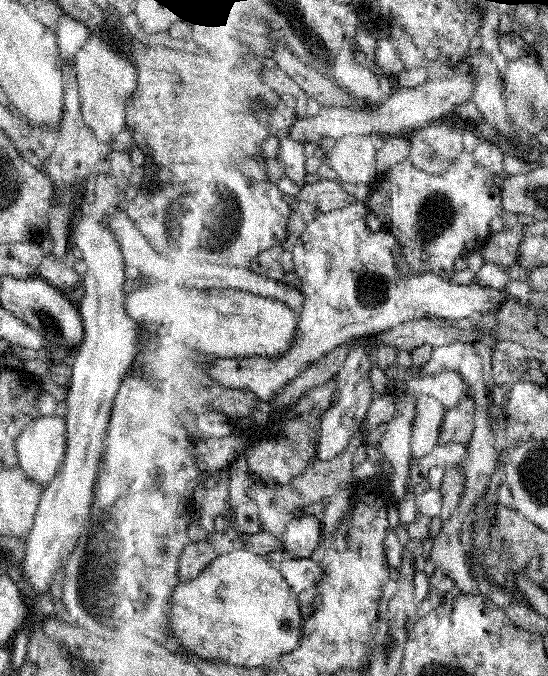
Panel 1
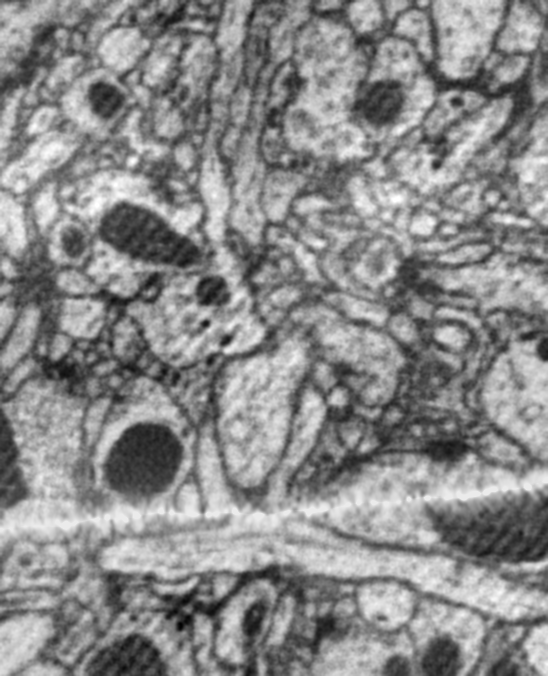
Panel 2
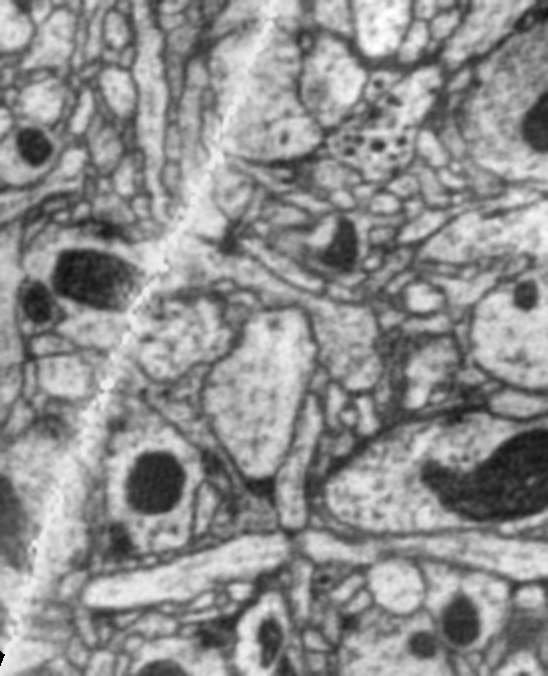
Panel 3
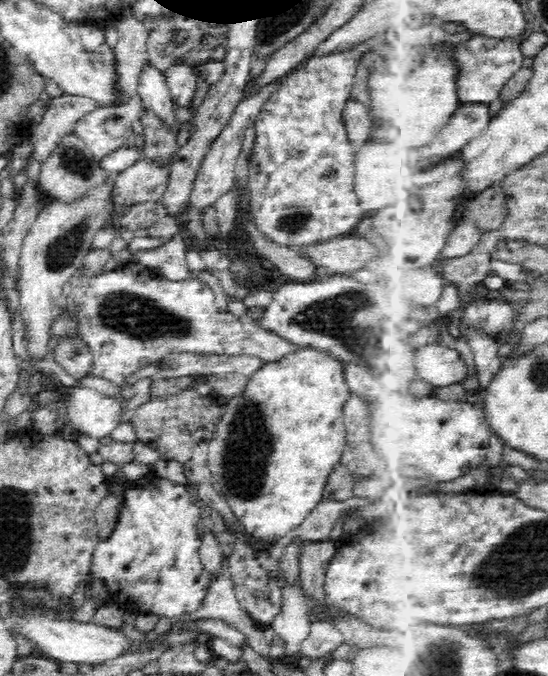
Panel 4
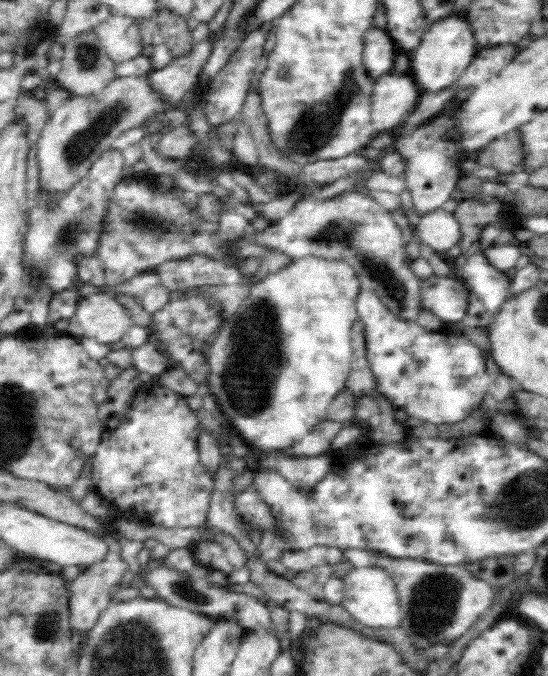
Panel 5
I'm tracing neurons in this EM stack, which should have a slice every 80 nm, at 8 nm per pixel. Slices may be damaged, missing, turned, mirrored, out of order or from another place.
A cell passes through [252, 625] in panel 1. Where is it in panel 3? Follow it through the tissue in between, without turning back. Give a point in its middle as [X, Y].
[525, 332]

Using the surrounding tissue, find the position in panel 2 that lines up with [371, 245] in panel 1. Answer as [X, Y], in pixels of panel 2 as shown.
[165, 291]

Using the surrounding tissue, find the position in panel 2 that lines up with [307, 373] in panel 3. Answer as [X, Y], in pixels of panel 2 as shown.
[316, 381]

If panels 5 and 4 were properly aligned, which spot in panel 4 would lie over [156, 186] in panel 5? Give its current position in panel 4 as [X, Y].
[142, 279]

